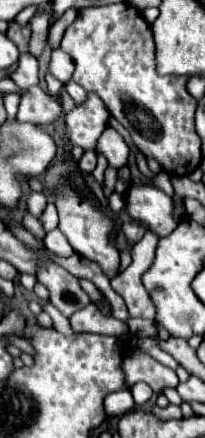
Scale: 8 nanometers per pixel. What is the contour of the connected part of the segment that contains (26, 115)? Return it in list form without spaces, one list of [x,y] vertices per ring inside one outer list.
[[[32,86],[24,92],[20,108],[16,114],[18,122],[30,122],[36,126],[46,126],[62,116],[62,104],[58,96],[48,94],[42,86]]]

